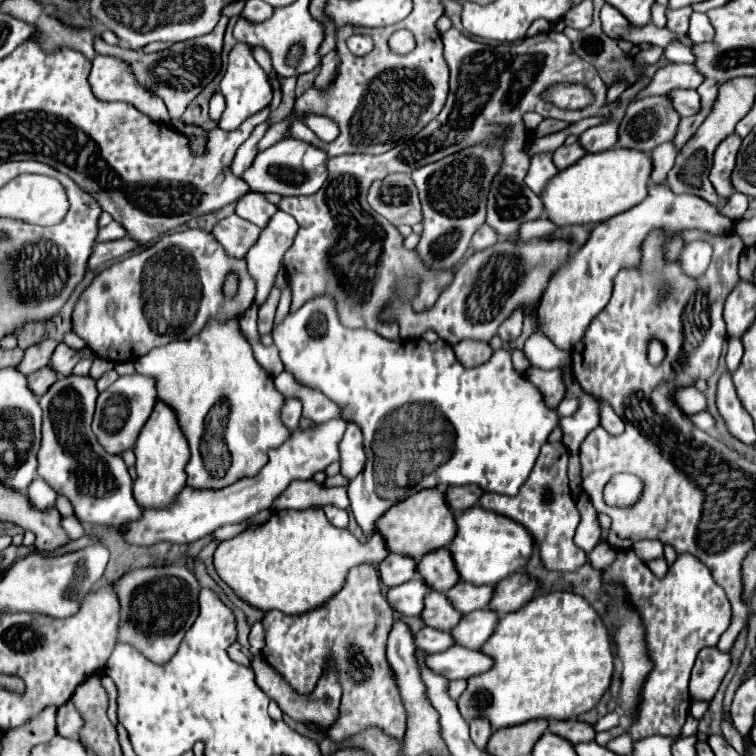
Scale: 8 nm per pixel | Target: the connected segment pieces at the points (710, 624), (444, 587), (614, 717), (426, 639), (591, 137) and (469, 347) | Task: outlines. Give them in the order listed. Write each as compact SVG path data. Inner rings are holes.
M633 550L617 552L613 564L601 572L601 588L607 584L619 584L625 588L625 596L631 606L639 612L645 626L645 642L649 660L653 662L653 672L641 688L641 700L637 706L637 716L625 728L633 738L647 736L667 736L679 738L681 726L689 714L689 674L697 652L705 646L715 646L719 636L729 626L731 606L729 600L715 584L711 572L693 554L677 554L677 560L669 566L663 578L657 578L635 554Z
M439 548L425 554L417 562L417 572L423 576L423 580L427 580L429 588L437 592L447 592L449 588L453 588L455 582L459 582L455 564L447 548Z
M617 712L605 714L605 716L601 716L601 718L599 718L599 720L593 724L593 728L595 728L597 732L611 730L611 728L615 728L615 726L619 726L619 714L617 714Z
M423 626L417 634L413 634L415 646L423 654L433 654L433 652L443 652L453 646L453 638L449 632L441 632L429 626Z
M611 120L611 122L605 122L605 124L599 124L599 126L593 126L589 130L585 130L581 136L579 136L579 144L595 154L595 152L601 152L601 150L609 150L617 144L617 128L619 128L619 122L617 120Z
M465 340L465 342L459 342L455 348L455 356L457 360L465 366L465 368L475 368L483 362L487 362L493 354L491 346L485 344L485 342L475 342L475 340Z

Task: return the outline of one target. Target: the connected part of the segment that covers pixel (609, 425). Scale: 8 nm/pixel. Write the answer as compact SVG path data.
M595 398L599 402L599 418L601 418L601 426L611 434L611 436L619 436L625 430L625 422L615 414L615 410L611 406L607 406L601 398Z

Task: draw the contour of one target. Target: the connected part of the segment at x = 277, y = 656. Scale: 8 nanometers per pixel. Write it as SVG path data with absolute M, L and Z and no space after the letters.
M359 564L359 566L351 568L343 590L339 594L335 594L325 606L321 606L317 610L311 610L311 612L301 614L301 616L287 616L287 614L275 612L275 610L267 612L265 618L263 618L263 628L265 628L265 642L267 642L265 648L263 648L263 658L299 694L309 694L315 688L327 660L329 658L335 660L335 664L339 668L341 686L343 686L339 716L337 716L335 724L327 730L327 734L335 742L343 742L343 740L355 736L357 732L361 732L367 726L379 726L389 736L403 738L405 720L407 720L405 706L401 702L399 690L397 690L397 686L391 678L391 670L387 668L387 660L385 660L385 644L387 644L387 636L393 628L393 612L391 612L391 606L387 604L387 600L381 594L379 574L377 574L375 564Z

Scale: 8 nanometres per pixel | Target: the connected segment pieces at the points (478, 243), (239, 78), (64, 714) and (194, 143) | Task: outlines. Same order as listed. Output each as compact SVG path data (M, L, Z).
M483 224L483 228L479 228L479 232L475 232L473 240L471 240L471 248L473 250L483 250L483 248L489 248L497 242L497 234L491 226Z
M241 42L235 44L235 48L229 52L227 72L225 72L225 76L219 84L219 90L225 96L225 112L223 112L221 122L219 122L219 128L223 128L223 130L237 130L243 120L247 120L255 112L267 108L271 98L273 98L273 90L271 90L267 74L255 62L255 58L251 54L251 48L241 44Z
M71 702L63 704L57 710L57 732L65 738L77 738L79 728L83 726L83 720L79 716L79 712L75 710L75 706Z
M171 120L169 122L173 128L177 128L183 136L187 136L189 144L191 144L191 152L203 156L203 152L207 152L207 132L195 124L183 124L181 120Z

